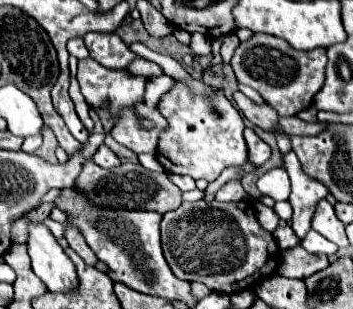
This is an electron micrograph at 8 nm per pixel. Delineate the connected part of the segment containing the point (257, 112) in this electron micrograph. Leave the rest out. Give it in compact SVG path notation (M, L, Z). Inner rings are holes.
M235 93L235 103L239 107L239 111L243 111L243 115L257 127L273 127L273 121L277 121L277 115L273 113L273 107L263 103L263 105L257 105L255 101L251 101L249 97L245 97L243 93Z

